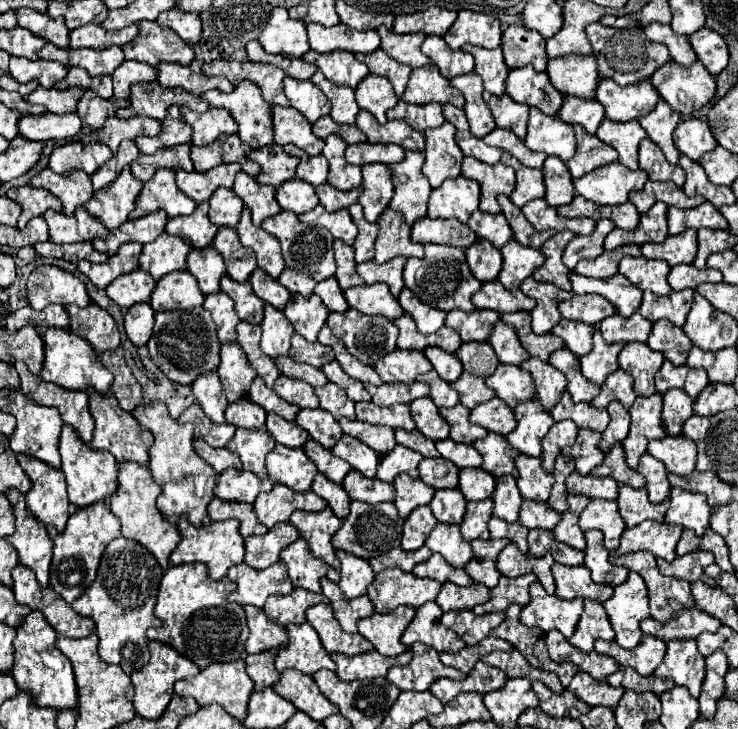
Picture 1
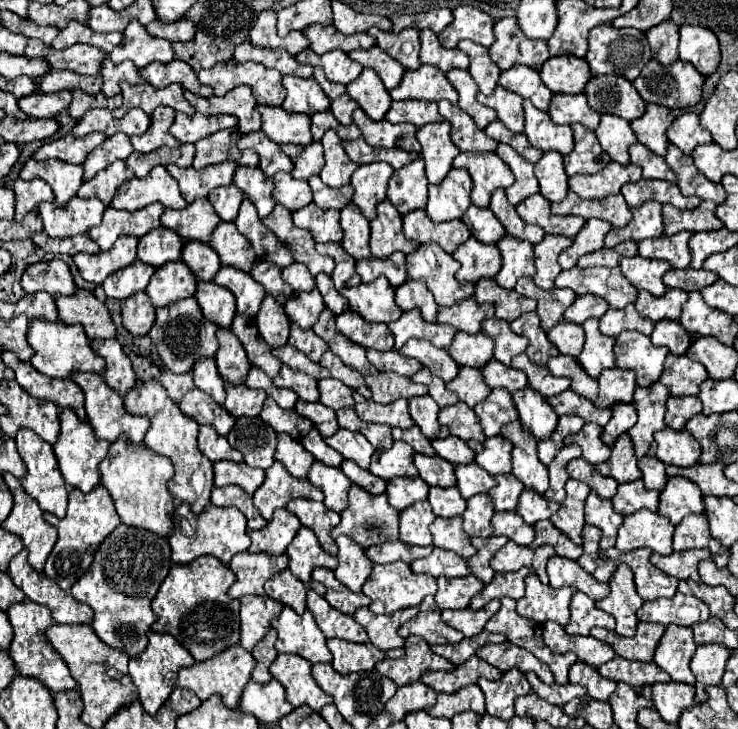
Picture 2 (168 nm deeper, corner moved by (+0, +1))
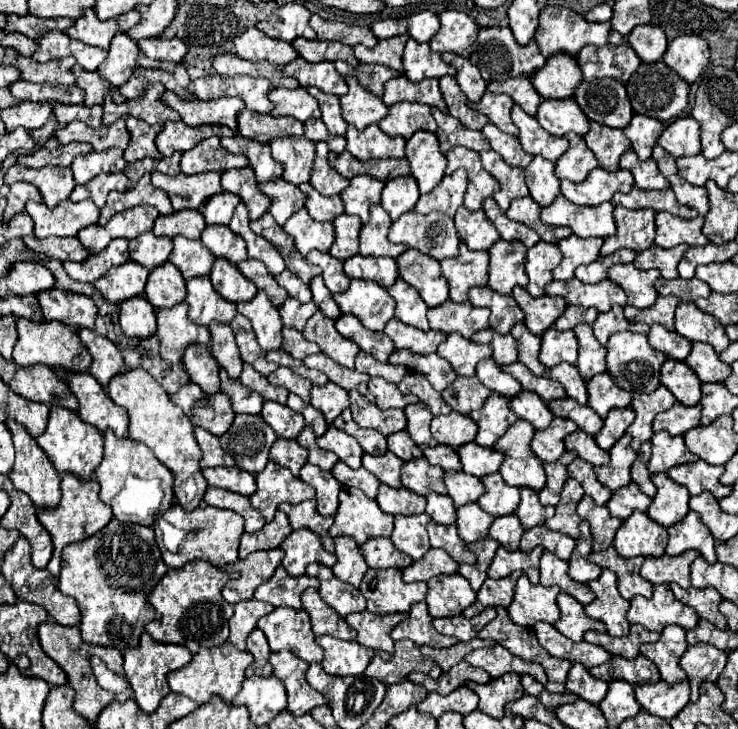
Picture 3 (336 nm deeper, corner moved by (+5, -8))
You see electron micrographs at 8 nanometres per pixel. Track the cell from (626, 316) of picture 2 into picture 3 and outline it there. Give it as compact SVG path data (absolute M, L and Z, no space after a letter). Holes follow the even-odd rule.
M621 306L611 308L611 312L603 312L603 314L599 314L597 320L595 320L595 324L593 324L595 338L597 338L601 344L607 344L607 338L609 338L611 334L615 334L615 332L623 332L623 330L647 334L647 332L649 332L649 326L647 326L647 324L635 324L635 322L629 322L629 320L623 316L623 308L621 308Z

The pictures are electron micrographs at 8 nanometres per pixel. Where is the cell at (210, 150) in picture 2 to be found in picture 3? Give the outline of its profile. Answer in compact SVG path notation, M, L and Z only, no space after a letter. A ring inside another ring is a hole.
M211 136L207 140L201 140L195 148L183 152L181 158L181 172L183 174L201 174L209 170L225 172L231 168L245 168L249 160L243 154L231 154L227 152L219 136Z

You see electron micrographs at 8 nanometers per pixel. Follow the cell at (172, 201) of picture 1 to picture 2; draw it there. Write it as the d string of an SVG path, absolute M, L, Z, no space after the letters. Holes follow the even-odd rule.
M156 165L146 177L130 179L116 191L112 201L114 209L138 211L152 203L162 203L170 209L184 209L188 203L180 195L176 179L166 171L164 165Z

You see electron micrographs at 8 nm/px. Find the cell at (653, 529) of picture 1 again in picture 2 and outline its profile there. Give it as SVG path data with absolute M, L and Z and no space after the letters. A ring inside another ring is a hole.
M636 511L624 517L624 523L618 529L616 549L618 551L634 551L640 547L648 547L660 555L672 555L672 535L674 525L668 523L658 513L652 511Z

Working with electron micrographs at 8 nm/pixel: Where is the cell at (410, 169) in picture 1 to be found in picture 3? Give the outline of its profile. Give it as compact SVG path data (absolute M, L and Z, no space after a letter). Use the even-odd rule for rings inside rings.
M407 174L407 176L397 176L395 180L389 180L385 184L381 206L389 212L391 220L397 220L401 214L413 210L417 200L419 200L417 180L411 174Z

